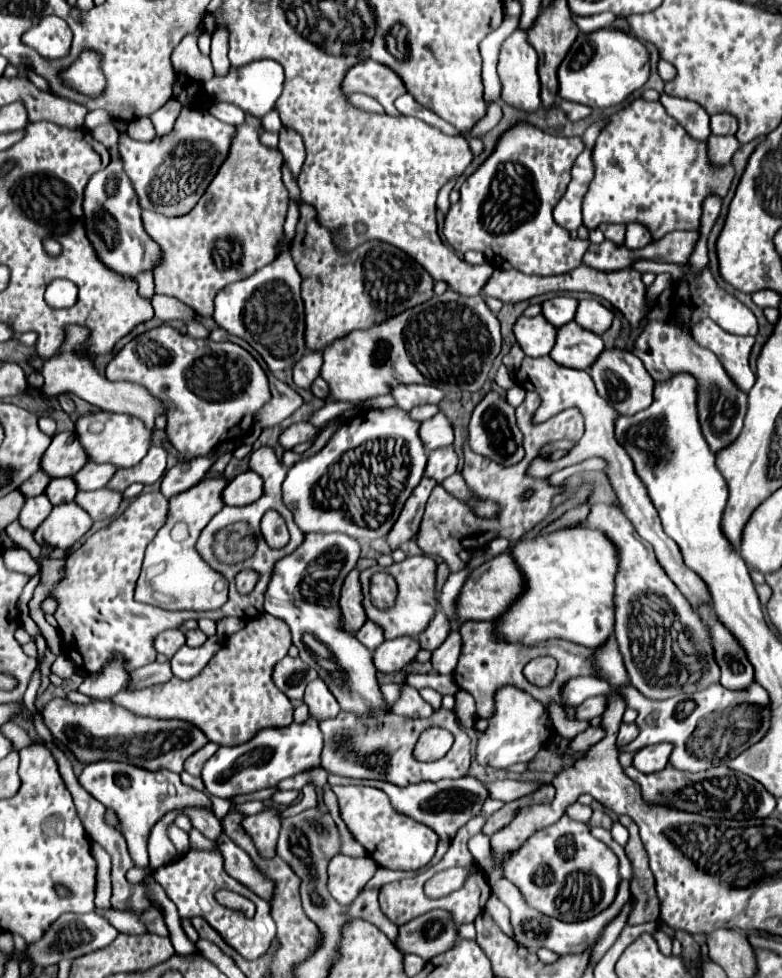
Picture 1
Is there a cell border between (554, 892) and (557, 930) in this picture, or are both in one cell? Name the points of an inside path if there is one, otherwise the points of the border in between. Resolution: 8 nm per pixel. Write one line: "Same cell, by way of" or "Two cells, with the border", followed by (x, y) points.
Two cells, with the border (504, 878), (517, 887), (529, 907), (564, 922), (584, 921), (604, 911), (616, 897), (619, 883), (622, 880)

